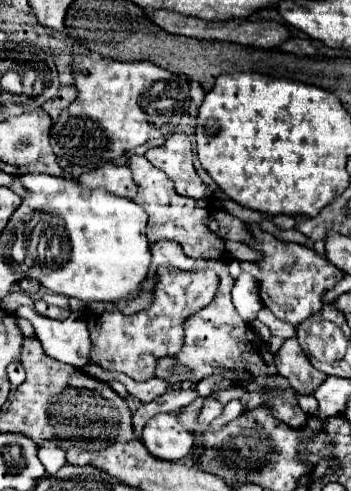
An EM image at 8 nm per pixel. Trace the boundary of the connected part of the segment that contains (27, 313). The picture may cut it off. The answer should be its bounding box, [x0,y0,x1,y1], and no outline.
[17,307,91,369]

